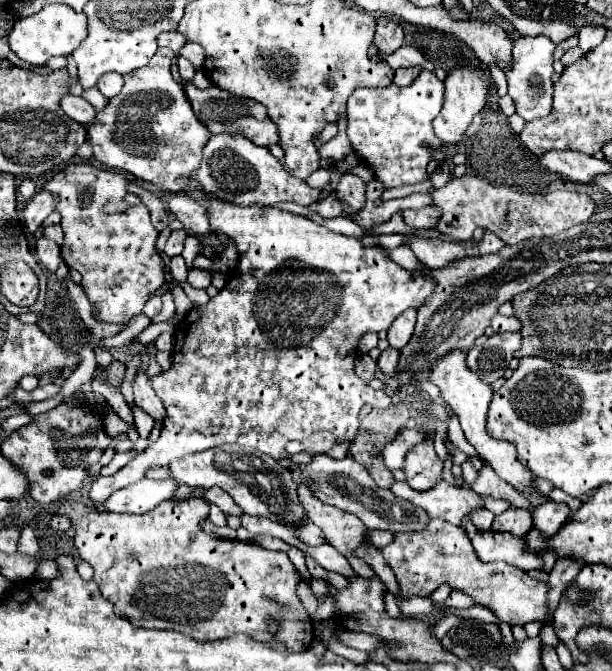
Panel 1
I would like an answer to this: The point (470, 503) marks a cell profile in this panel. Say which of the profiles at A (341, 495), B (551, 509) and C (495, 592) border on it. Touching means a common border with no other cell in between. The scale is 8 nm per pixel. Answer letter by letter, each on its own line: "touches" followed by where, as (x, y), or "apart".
A: touches (411, 502)
B: apart
C: touches (446, 521)

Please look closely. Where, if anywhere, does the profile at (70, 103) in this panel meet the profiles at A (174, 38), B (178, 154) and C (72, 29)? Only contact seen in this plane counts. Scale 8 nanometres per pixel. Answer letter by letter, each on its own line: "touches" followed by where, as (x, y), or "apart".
A: apart
B: touches (92, 120)
C: apart

